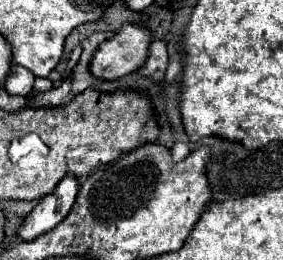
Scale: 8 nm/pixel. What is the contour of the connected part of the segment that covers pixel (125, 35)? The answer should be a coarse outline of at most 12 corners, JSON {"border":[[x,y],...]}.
{"border":[[123,24],[91,58],[91,74],[117,80],[135,72],[151,34]]}

